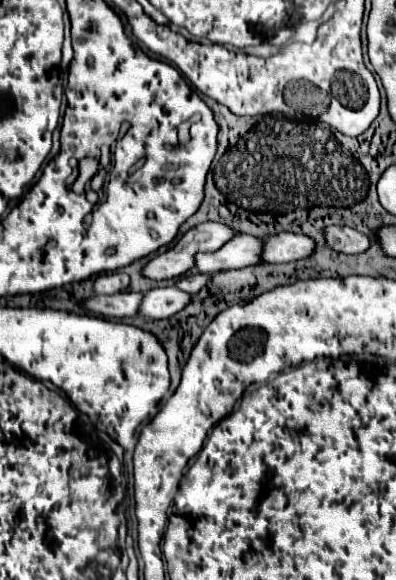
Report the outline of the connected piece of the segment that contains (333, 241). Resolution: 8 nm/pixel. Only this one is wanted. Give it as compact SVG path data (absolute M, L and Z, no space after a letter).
M330 226L326 228L326 240L330 248L344 254L362 254L372 246L370 236L348 228L348 226Z

